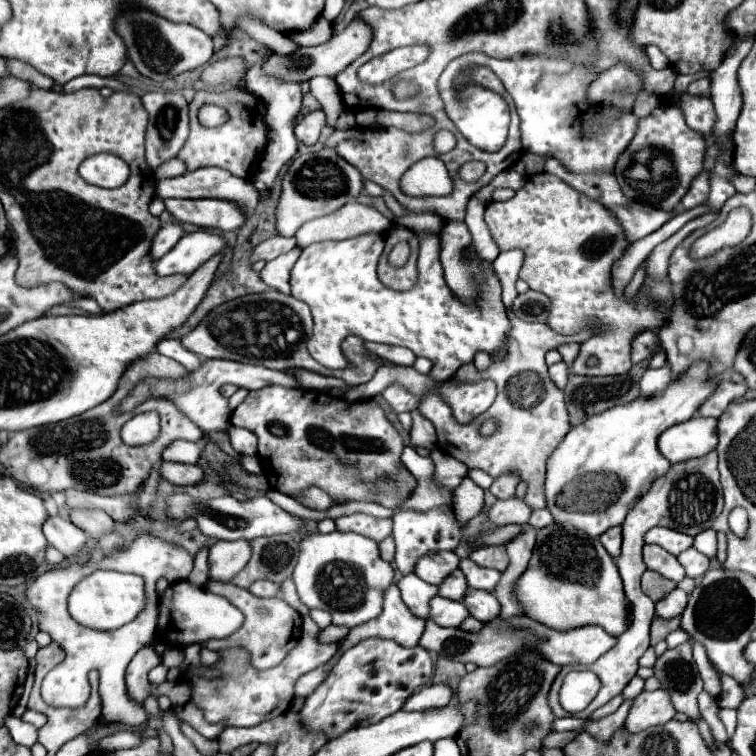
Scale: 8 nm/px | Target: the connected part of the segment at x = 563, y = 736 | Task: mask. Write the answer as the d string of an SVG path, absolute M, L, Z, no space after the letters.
M552 731L542 741L543 748L560 748L562 749L566 744L574 740L580 732L568 731L568 732L555 732Z

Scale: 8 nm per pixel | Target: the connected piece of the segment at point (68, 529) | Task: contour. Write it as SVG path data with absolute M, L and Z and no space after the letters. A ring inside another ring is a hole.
M60 516L48 518L48 522L44 524L44 536L46 536L48 544L54 546L56 550L60 550L66 558L76 556L88 540L84 530L80 530L70 520L64 520Z

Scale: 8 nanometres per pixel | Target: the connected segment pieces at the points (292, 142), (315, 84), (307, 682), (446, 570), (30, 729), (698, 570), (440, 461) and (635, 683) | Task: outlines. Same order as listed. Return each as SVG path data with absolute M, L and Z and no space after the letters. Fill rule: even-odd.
M263 62L257 63L247 71L245 76L246 89L252 94L256 94L264 106L266 106L266 122L268 122L268 144L262 152L260 164L256 168L256 174L250 178L250 182L256 186L256 190L270 190L276 184L278 172L294 158L298 152L298 140L294 136L294 120L300 114L302 106L302 90L296 84L284 86L284 82L272 82L272 78L264 78L262 73Z
M326 76L312 78L310 80L310 92L322 104L322 110L326 112L327 125L334 128L341 111L344 109L344 100L342 100L340 88L336 86L336 80L326 78Z
M322 666L322 668L316 668L316 670L308 672L308 674L304 674L304 676L296 682L296 696L306 698L316 686L320 686L320 684L326 680L328 674L330 674L330 670L326 670L324 666Z
M440 552L440 554L430 554L424 556L420 564L416 564L416 576L426 580L428 584L442 584L446 576L450 576L458 568L460 560L454 552Z
M14 714L6 718L6 728L10 730L10 736L14 738L16 744L24 744L26 748L32 748L38 740L38 734L36 734L36 728L32 724L26 724L22 722L20 718L16 718Z
M688 548L686 552L678 554L678 560L684 566L688 578L700 578L700 576L704 576L706 570L708 570L708 566L710 566L708 564L708 556L700 554L696 548Z
M436 448L434 466L436 466L436 472L434 472L436 482L440 486L444 486L444 488L450 488L450 490L460 486L460 482L464 480L466 472L468 472L466 464L462 464L456 458L452 458L450 454L444 454L440 448Z
M636 676L622 691L624 700L634 699L642 692L642 688L644 688L644 680L640 676Z

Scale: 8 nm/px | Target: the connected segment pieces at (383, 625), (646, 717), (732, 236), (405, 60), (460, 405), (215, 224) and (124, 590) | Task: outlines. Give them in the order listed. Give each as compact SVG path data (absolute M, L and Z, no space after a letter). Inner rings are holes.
M392 584L384 594L384 610L380 618L374 618L372 622L366 622L364 626L356 626L346 636L344 650L348 650L358 640L378 636L378 638L390 638L396 640L400 646L414 648L418 646L418 640L424 632L424 620L414 616L408 606L400 598L400 590L396 584Z
M664 688L654 690L654 692L646 692L644 690L636 698L634 706L630 708L624 728L628 732L640 732L640 730L646 730L650 726L664 724L664 722L674 718L676 710L672 712L672 708L674 706L670 702L670 694Z
M741 207L732 210L724 223L704 234L692 245L690 256L693 259L706 258L722 248L732 248L747 237L752 227L749 211Z
M416 44L416 46L406 46L406 48L396 48L380 58L374 58L360 66L358 78L368 84L380 84L390 78L394 78L398 72L408 70L412 66L422 64L430 54L430 46L426 44Z
M480 380L476 384L452 384L442 386L442 398L450 404L457 422L470 422L494 402L496 384L490 380Z
M200 198L200 200L164 200L166 210L180 222L188 222L202 228L218 230L238 230L244 226L246 216L240 206L230 200L220 198Z
M96 570L86 576L70 594L70 614L72 618L96 630L114 630L132 621L146 604L144 578L136 574L122 574L112 570Z

